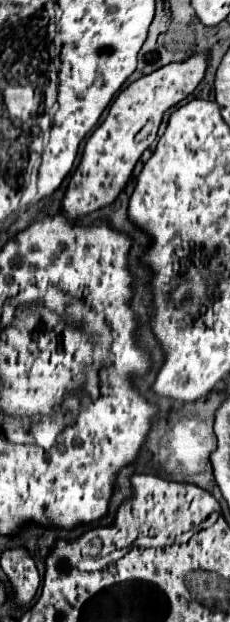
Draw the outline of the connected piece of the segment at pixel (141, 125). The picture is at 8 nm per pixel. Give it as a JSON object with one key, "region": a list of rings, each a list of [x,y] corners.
{"region":[[[195,54],[183,64],[167,64],[131,82],[113,102],[105,122],[89,136],[83,158],[63,198],[63,214],[71,220],[111,204],[127,184],[137,160],[153,144],[163,114],[185,100],[203,80],[207,54]]]}

